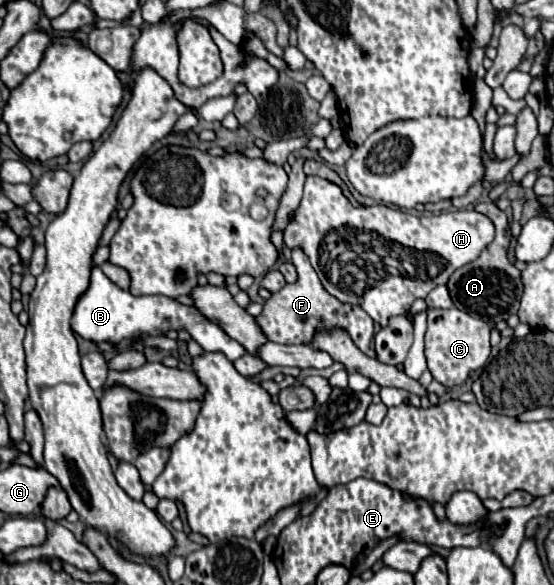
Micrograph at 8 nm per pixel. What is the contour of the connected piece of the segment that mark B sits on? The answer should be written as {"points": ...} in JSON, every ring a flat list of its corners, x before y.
{"points":[[93,266,91,270,91,282,89,288,79,296,73,318,71,318,71,328,77,332,81,338,91,340,91,342,121,342,137,334,165,334,167,330,181,330,185,328,193,340,201,344,203,350,207,352,223,352,231,362,241,358,247,350,233,338,227,338,219,326,207,322,201,318,201,314,193,306,183,306,175,302,173,298,167,296,133,296,131,292,121,290,117,284,113,284,99,266]]}

